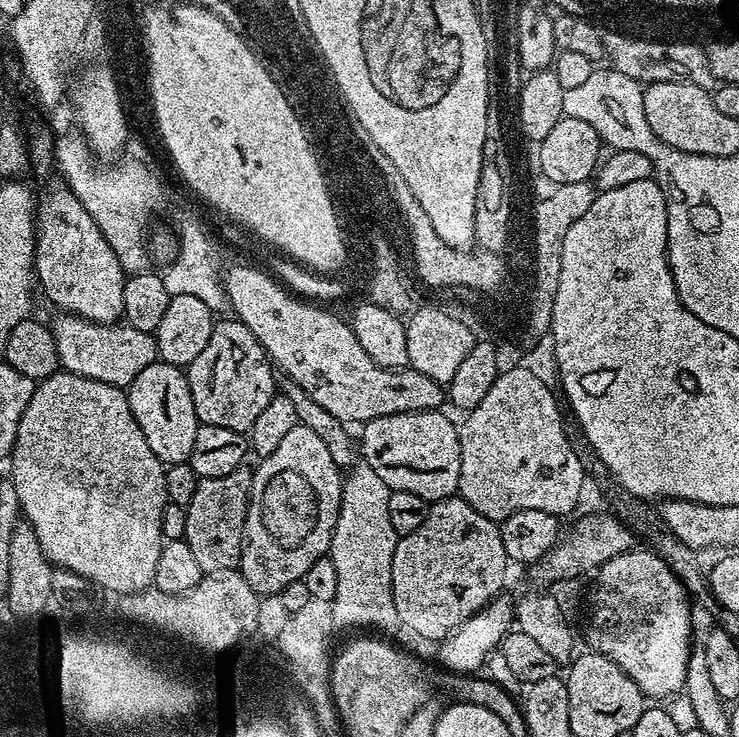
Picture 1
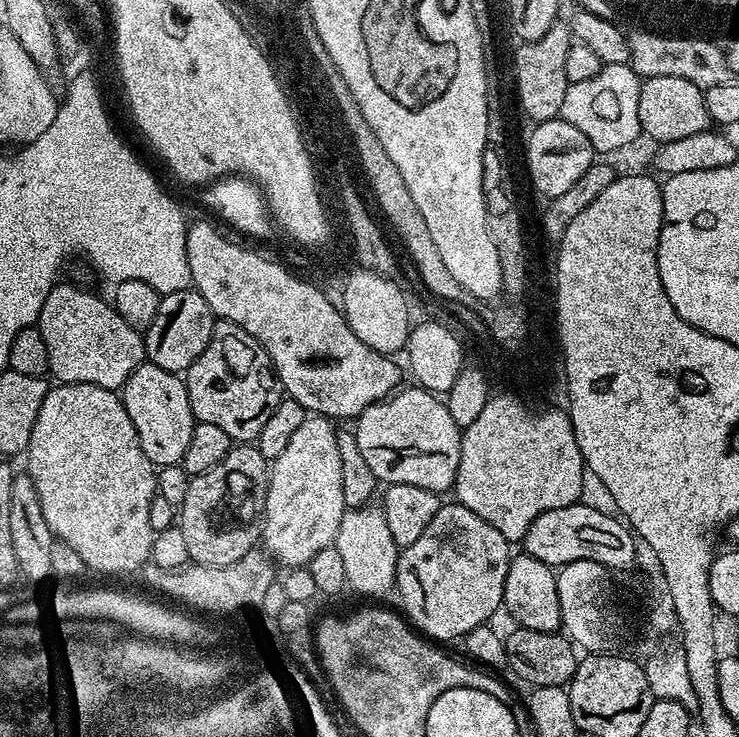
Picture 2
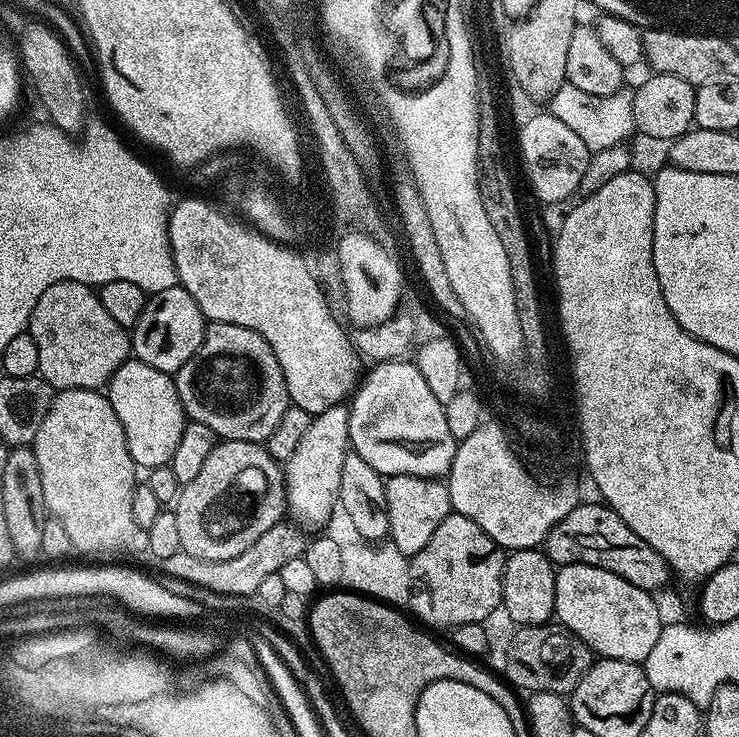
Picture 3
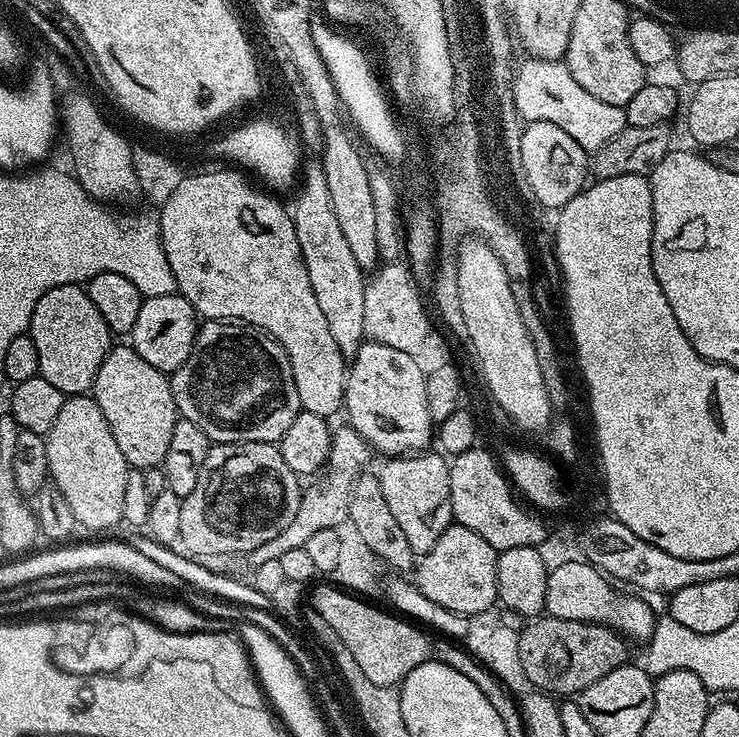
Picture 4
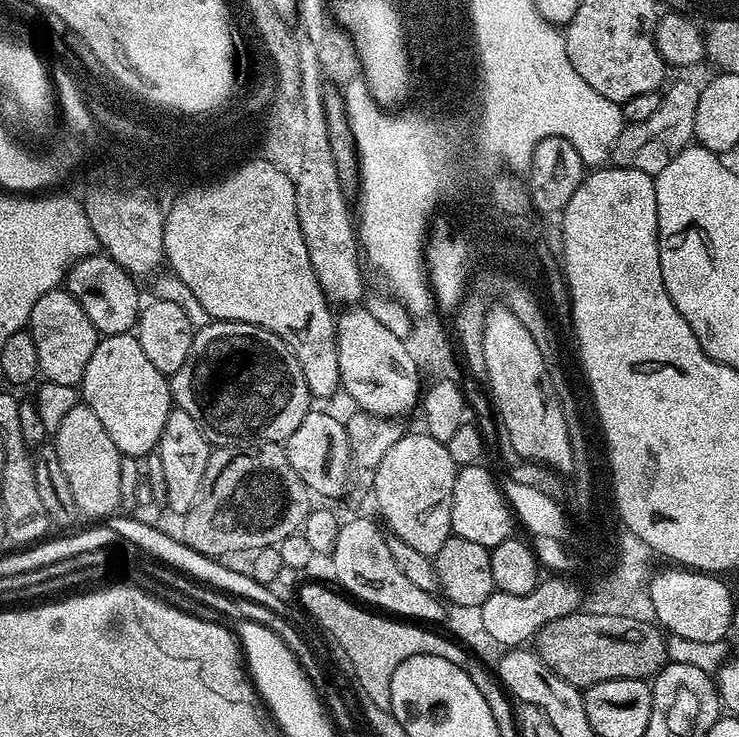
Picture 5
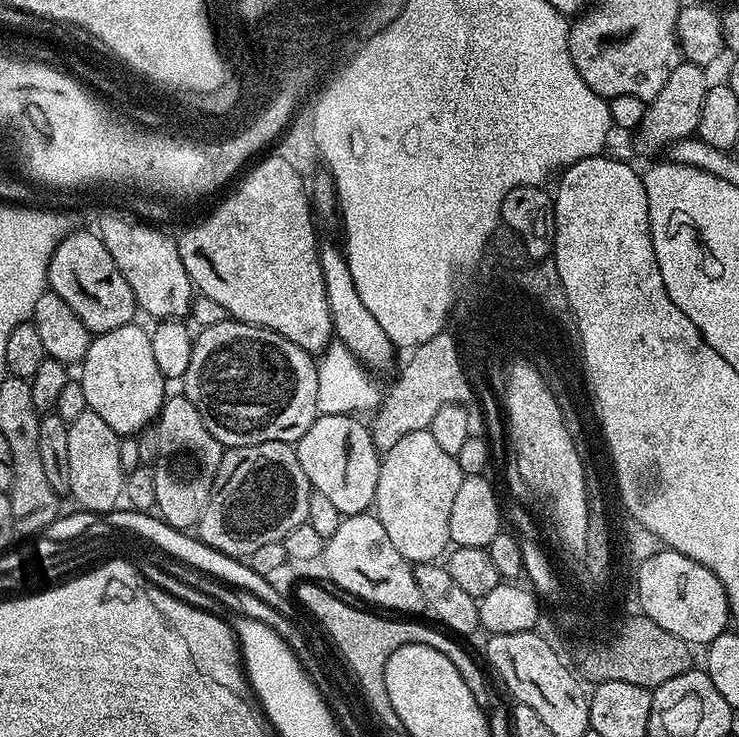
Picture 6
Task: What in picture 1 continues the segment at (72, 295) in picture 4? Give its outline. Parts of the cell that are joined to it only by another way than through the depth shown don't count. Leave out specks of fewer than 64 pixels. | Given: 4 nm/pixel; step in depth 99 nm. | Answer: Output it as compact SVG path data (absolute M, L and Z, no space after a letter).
M60 314L57 317L56 321L51 321L50 327L54 334L54 346L58 346L60 366L65 372L127 389L134 378L146 370L146 366L157 363L156 338L153 333L134 330L123 322L99 324L71 314Z

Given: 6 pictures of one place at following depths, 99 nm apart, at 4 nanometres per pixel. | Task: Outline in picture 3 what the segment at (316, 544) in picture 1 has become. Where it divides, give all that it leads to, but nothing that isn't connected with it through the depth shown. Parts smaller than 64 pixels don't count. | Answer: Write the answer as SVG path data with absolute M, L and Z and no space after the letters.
M335 404L329 410L317 413L302 436L297 450L285 461L285 484L287 486L287 513L300 526L312 524L323 527L332 508L338 501L342 468L350 451L349 405Z

